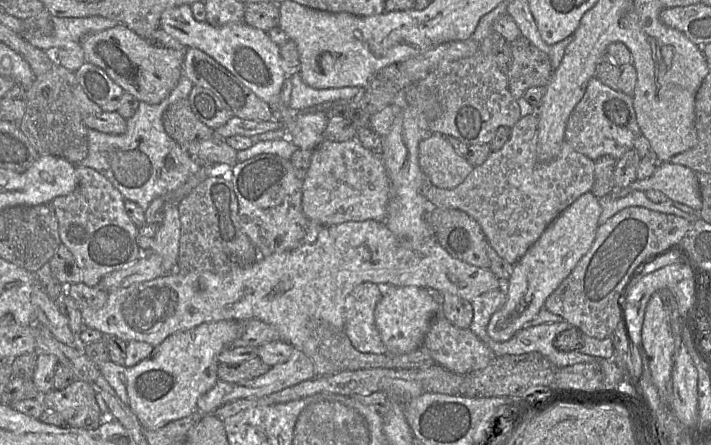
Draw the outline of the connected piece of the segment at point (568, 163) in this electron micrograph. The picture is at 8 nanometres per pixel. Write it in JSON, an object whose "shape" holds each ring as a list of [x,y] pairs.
{"shape":[[[534,111],[511,128],[510,137],[498,151],[491,151],[486,161],[473,168],[467,178],[457,187],[442,189],[427,178],[422,194],[433,207],[458,209],[475,219],[480,225],[489,245],[506,262],[514,265],[541,236],[548,225],[594,184],[595,161],[575,151],[564,140],[559,155],[549,162],[539,162],[536,155],[538,140],[538,116]]]}

